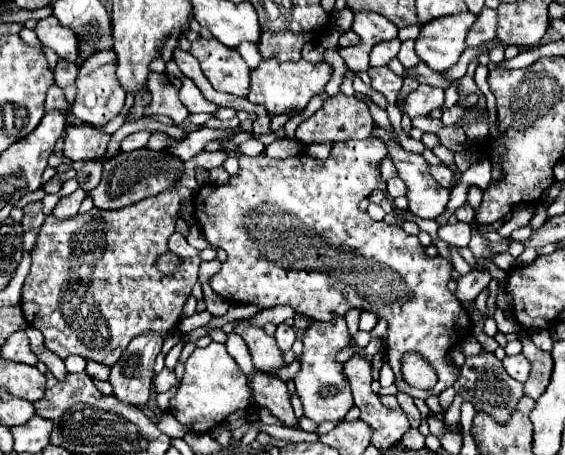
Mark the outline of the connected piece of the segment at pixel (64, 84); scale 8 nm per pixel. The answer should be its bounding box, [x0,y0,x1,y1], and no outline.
[54,60,78,106]

